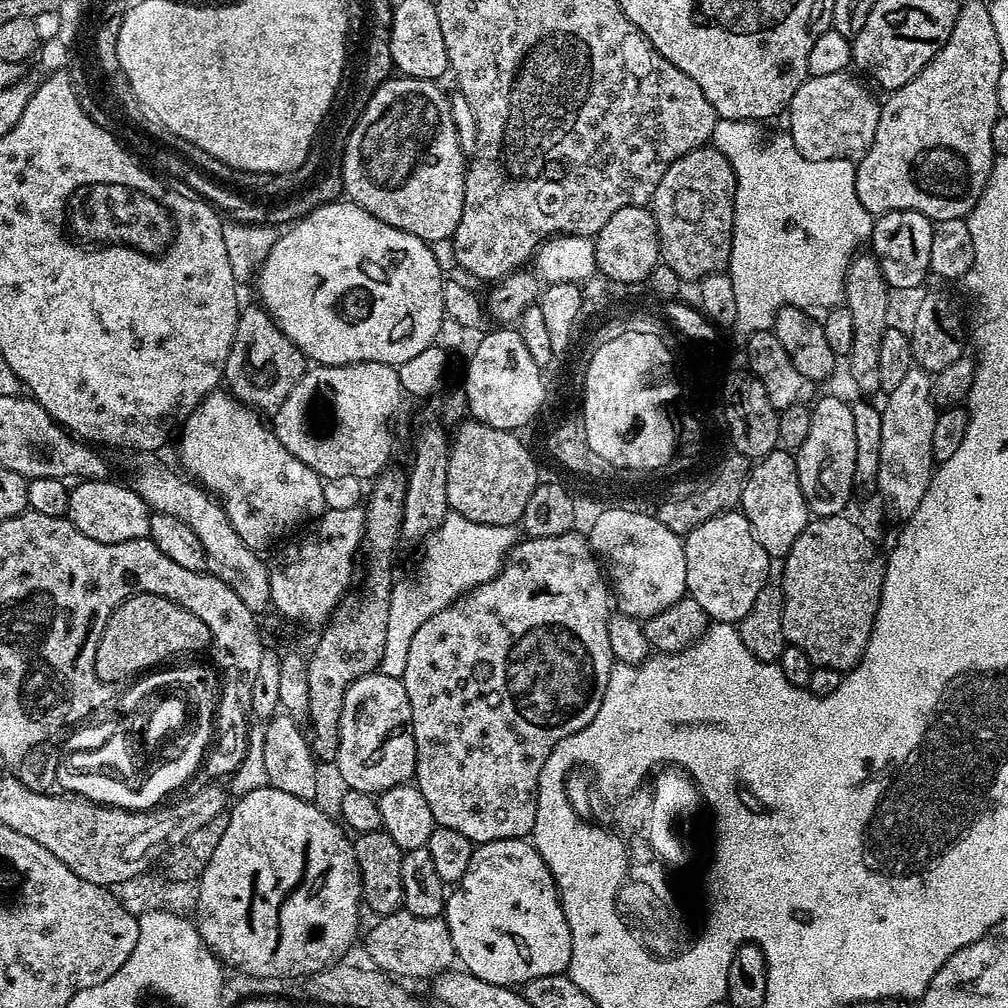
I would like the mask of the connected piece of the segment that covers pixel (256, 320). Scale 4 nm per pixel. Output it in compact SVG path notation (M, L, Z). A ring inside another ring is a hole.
M245 307L241 311L228 364L224 368L224 380L227 391L241 404L264 414L275 413L288 401L288 395L304 376L306 357L263 307L255 307Z

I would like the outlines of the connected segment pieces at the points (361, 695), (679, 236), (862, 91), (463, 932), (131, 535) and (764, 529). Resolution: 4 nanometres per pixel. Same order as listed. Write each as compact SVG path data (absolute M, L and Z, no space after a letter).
M377 670L358 678L358 682L349 686L342 704L342 722L335 762L349 789L369 794L385 792L399 784L409 783L415 777L416 747L410 697L406 695L406 686L399 675L387 676L384 670Z
M715 146L696 148L688 152L678 162L662 174L658 190L654 190L650 211L658 226L660 258L682 282L699 282L715 272L724 272L732 256L732 231L734 230L734 210L736 209L736 175L730 162Z
M845 71L838 74L811 76L804 80L791 99L786 112L790 129L790 136L795 149L806 161L851 160L859 162L870 148L874 140L874 133L878 128L880 117L879 99L875 99L862 85L858 84Z
M527 839L495 840L479 845L473 851L466 874L462 874L459 882L447 893L442 916L448 921L457 961L486 982L523 986L534 978L567 973L572 957L570 926L560 905L556 880L538 854L536 845Z
M113 479L80 480L71 485L68 494L68 510L66 519L86 538L94 538L94 542L121 544L131 540L143 540L150 530L152 512L148 504L127 483L114 484Z
M777 450L759 457L758 462L751 465L742 490L740 508L750 522L754 538L758 538L769 558L783 558L790 554L794 542L798 542L798 534L806 530L810 519L808 503L798 482L796 458L791 451Z

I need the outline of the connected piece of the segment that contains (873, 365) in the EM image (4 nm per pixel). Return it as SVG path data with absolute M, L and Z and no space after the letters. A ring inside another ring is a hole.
M871 254L862 255L853 256L844 282L846 307L854 318L854 346L846 358L846 364L849 374L852 375L852 384L860 394L868 394L864 392L876 394L880 392L878 346L882 346L882 334L890 327L888 311L892 308L893 293L878 266L876 257Z

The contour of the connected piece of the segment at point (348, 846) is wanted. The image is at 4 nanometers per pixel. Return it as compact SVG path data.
M271 786L251 790L245 796L239 797L231 805L227 817L226 832L222 835L222 840L218 842L218 846L215 846L207 857L206 863L198 876L200 893L198 894L194 915L194 926L200 931L204 945L215 954L221 965L228 967L229 964L229 969L242 970L246 974L260 975L262 978L278 978L279 976L305 978L343 961L347 957L344 955L347 954L348 947L356 940L356 931L360 928L360 912L362 913L360 871L356 861L356 845L350 839L349 833L331 815L316 808L315 803L302 798L294 798L294 794L285 794L283 790Z

